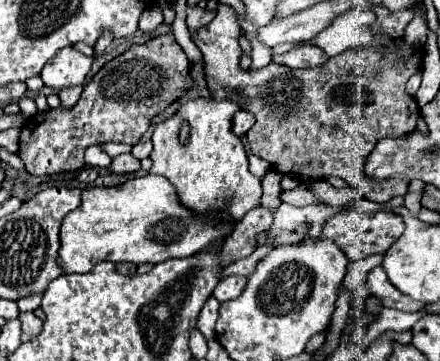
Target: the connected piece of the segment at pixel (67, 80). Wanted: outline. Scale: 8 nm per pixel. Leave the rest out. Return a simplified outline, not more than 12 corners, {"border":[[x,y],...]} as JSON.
{"border":[[56,52],[40,78],[58,92],[82,84],[94,58]]}

